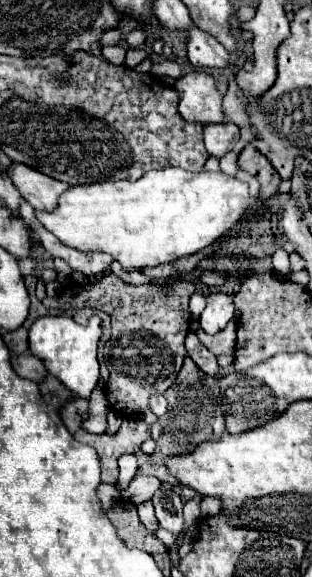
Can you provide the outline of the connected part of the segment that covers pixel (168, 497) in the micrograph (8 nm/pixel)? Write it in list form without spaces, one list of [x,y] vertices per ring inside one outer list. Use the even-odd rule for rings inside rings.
[[[162,482],[162,486],[156,490],[154,498],[156,518],[162,528],[180,534],[184,530],[184,516],[182,516],[182,498],[174,492],[174,486],[170,482]]]

